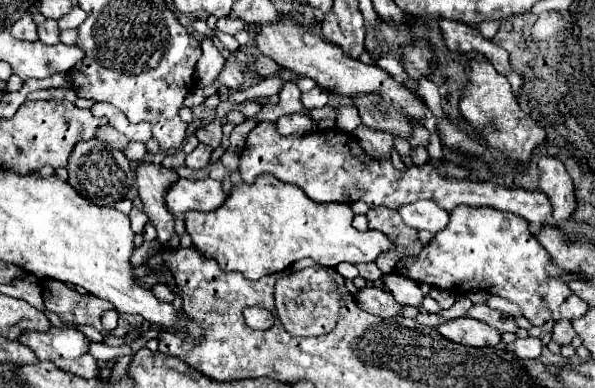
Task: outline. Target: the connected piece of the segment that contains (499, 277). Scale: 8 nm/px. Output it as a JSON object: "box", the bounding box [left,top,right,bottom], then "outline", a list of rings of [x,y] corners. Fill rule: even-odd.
{"box":[394,205,574,327],"outline":[[[462,205],[450,211],[450,223],[424,245],[422,253],[418,257],[400,259],[394,273],[454,293],[478,289],[500,295],[516,303],[522,315],[538,327],[546,321],[564,319],[566,307],[562,307],[562,303],[566,301],[566,285],[574,277],[570,273],[560,279],[546,275],[544,267],[548,263],[550,257],[530,233],[526,219],[490,207]]]}

